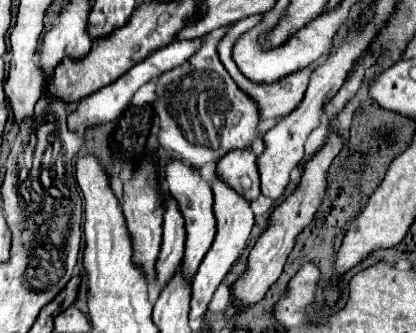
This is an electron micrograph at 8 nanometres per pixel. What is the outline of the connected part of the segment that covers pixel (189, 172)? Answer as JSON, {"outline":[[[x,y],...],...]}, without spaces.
{"outline":[[[171,160],[165,168],[165,180],[169,186],[171,196],[177,200],[179,212],[185,218],[185,254],[179,266],[179,272],[183,274],[185,280],[193,280],[203,256],[207,254],[207,248],[211,248],[213,236],[215,236],[215,216],[213,216],[213,190],[211,186],[199,176],[199,170],[183,164],[181,160]]]}

